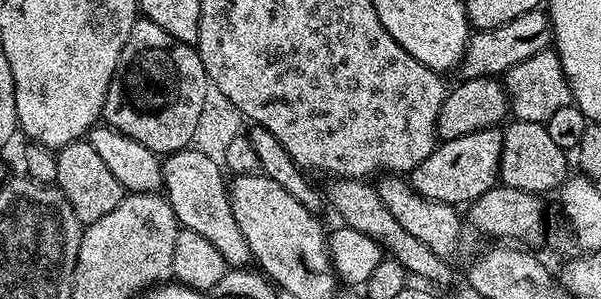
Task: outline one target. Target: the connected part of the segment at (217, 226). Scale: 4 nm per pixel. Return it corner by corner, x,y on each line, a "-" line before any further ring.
187,147
169,154
162,161
162,184
164,196
170,202
174,218
182,229
196,231
196,235
204,235
220,255
224,255
227,266
246,267
251,264
250,248
236,227
236,219
232,215
227,178
222,178
223,166
217,165
207,155

